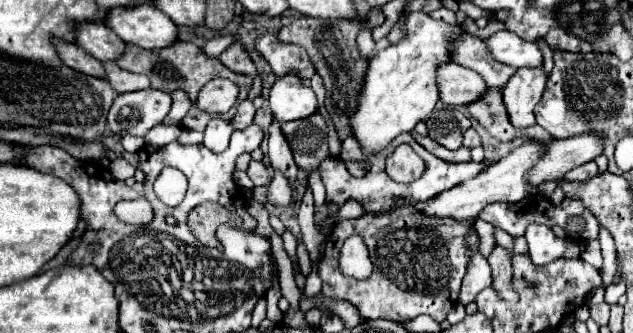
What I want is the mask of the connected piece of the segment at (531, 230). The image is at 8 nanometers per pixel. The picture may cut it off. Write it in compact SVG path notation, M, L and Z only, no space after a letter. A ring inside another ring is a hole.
M530 224L526 228L526 240L530 248L530 258L534 264L544 266L558 258L576 258L580 256L578 240L574 238L558 238L552 228L544 224Z

